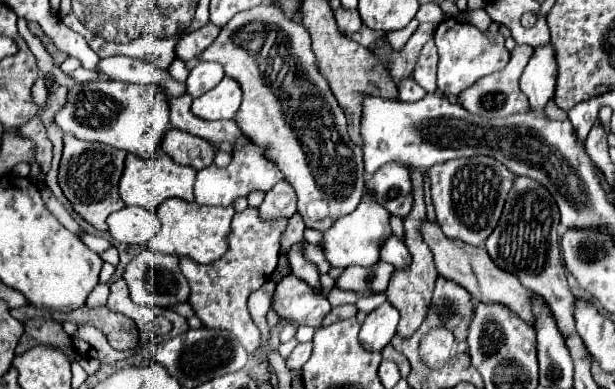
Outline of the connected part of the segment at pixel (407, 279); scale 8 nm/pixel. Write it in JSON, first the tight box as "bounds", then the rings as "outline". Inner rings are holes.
{"bounds":[387,166,437,338],"outline":[[[407,166],[407,168],[409,168],[409,174],[411,174],[411,184],[413,184],[413,208],[411,208],[411,214],[403,220],[403,226],[405,226],[405,246],[407,246],[413,260],[411,260],[411,266],[407,270],[395,270],[393,272],[389,288],[387,288],[389,302],[401,314],[397,334],[401,334],[405,338],[411,336],[421,326],[421,322],[425,320],[425,314],[427,314],[427,308],[429,308],[429,302],[431,302],[431,294],[433,294],[433,286],[435,286],[435,280],[437,280],[437,270],[435,270],[435,264],[433,264],[433,252],[429,250],[429,246],[425,244],[425,240],[421,236],[421,224],[427,220],[425,200],[423,200],[425,198],[423,196],[423,170],[419,170],[415,166]]]}

